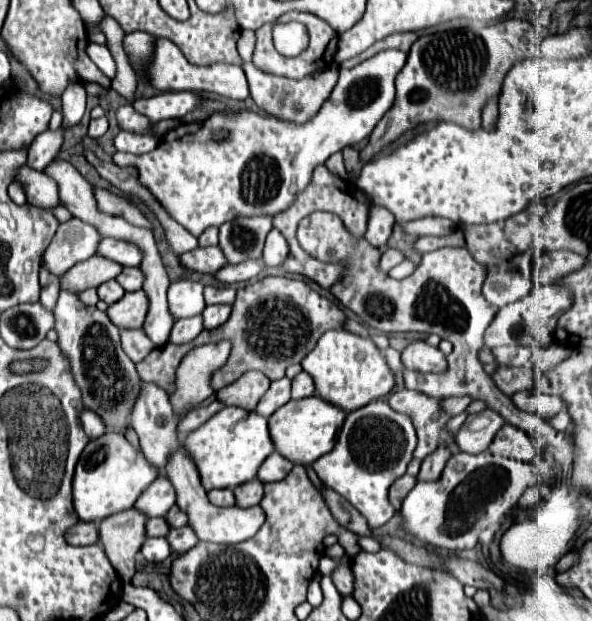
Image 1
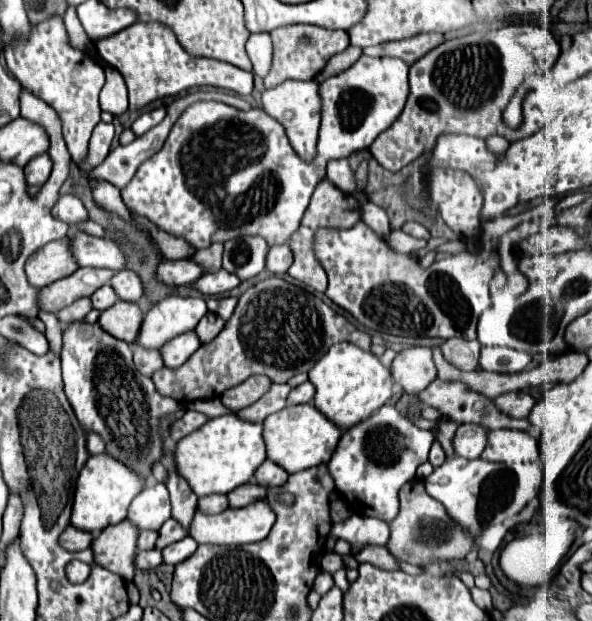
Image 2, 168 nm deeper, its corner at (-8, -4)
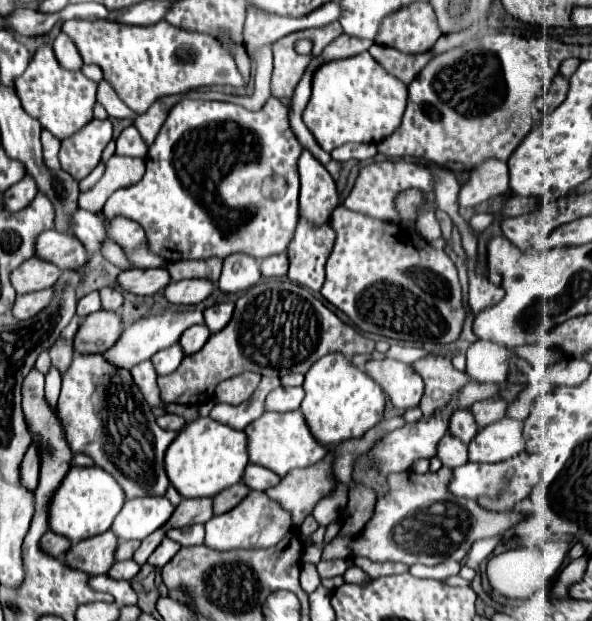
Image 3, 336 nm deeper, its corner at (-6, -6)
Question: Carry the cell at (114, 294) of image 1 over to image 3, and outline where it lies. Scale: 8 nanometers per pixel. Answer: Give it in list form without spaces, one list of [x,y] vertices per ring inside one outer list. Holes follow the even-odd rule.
[[[90,292],[90,294],[86,294],[86,296],[78,302],[76,314],[78,314],[80,318],[84,318],[84,316],[96,312],[96,310],[100,310],[100,296],[98,296],[98,292]]]

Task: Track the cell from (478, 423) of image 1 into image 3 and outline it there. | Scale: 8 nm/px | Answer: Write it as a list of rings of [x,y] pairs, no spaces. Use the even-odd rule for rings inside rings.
[[[446,434],[442,442],[438,442],[436,458],[446,468],[458,468],[468,462],[468,446],[462,444],[458,438],[454,438],[452,434]]]

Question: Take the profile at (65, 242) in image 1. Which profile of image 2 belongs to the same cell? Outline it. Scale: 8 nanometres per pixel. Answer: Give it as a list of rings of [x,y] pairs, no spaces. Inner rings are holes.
[[[70,236],[46,244],[26,262],[28,282],[36,288],[44,288],[60,278],[66,278],[74,270],[78,270],[78,264],[70,250]]]

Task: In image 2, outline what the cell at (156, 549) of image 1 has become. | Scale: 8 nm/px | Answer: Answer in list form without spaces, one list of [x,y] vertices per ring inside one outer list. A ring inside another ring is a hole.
[[[152,548],[152,550],[146,550],[146,552],[138,552],[136,556],[136,566],[142,568],[142,570],[152,570],[152,568],[158,568],[162,564],[162,550],[158,548]]]

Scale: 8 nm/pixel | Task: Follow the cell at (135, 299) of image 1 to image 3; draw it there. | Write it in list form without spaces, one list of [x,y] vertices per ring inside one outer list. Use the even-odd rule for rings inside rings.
[[[98,310],[82,320],[74,336],[74,350],[78,350],[80,354],[102,354],[118,340],[120,332],[120,316],[114,312]]]

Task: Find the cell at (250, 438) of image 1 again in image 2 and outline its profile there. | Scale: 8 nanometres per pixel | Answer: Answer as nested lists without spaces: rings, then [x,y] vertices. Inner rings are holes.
[[[234,414],[210,418],[204,424],[204,428],[198,428],[190,436],[182,438],[174,454],[176,454],[176,464],[180,468],[180,476],[188,480],[196,496],[228,494],[234,488],[252,482],[254,472],[266,460],[262,424],[246,422]]]

